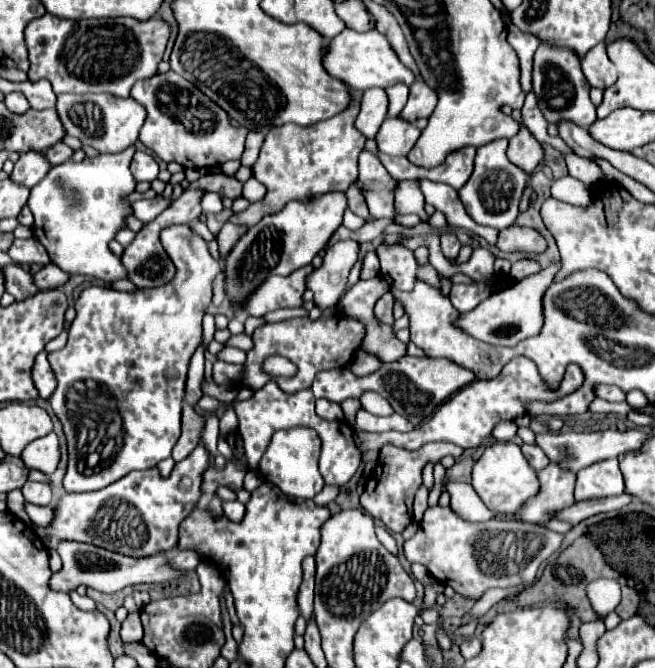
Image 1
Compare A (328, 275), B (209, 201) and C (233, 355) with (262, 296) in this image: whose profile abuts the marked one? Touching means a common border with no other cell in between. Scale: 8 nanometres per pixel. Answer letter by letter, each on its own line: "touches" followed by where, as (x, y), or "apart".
A: touches (306, 278)
B: apart
C: apart

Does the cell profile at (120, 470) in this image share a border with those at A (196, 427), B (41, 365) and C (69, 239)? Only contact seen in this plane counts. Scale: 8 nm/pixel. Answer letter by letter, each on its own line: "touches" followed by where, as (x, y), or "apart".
A: touches (179, 431)
B: touches (54, 375)
C: touches (101, 282)

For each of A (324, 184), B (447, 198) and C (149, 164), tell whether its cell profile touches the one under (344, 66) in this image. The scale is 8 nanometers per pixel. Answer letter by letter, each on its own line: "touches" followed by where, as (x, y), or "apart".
A: touches (356, 89)
B: apart
C: apart

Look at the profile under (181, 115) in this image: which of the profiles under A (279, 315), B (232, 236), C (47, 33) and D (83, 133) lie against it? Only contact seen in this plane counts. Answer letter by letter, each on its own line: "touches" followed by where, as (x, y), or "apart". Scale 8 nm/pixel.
A: apart
B: apart
C: touches (138, 80)
D: touches (144, 109)

